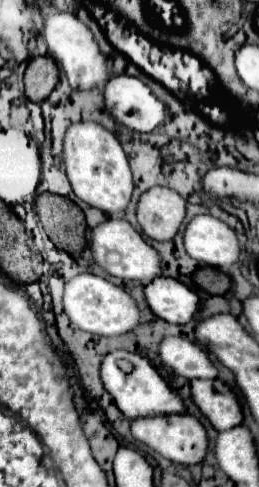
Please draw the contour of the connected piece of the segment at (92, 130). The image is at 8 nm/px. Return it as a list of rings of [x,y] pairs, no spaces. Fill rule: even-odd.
[[[95,122],[71,124],[65,134],[63,162],[67,168],[67,178],[71,182],[73,194],[79,200],[87,202],[97,210],[103,210],[105,214],[121,212],[127,208],[133,194],[133,178],[127,156],[115,134],[111,134]]]

